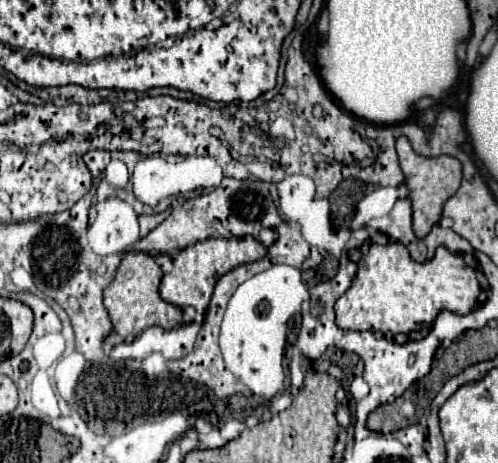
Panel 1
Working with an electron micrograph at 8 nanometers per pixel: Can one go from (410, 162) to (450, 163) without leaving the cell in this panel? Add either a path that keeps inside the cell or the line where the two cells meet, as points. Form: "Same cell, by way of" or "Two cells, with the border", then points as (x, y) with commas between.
Same cell, by way of (430, 162)

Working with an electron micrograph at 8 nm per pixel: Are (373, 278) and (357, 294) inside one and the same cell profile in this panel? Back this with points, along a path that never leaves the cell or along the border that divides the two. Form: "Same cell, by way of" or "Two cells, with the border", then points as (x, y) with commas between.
Same cell, by way of (365, 279)

